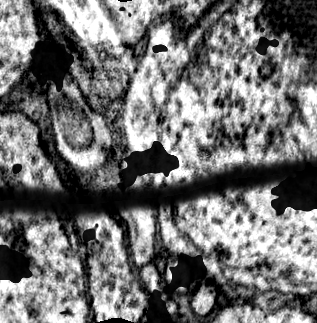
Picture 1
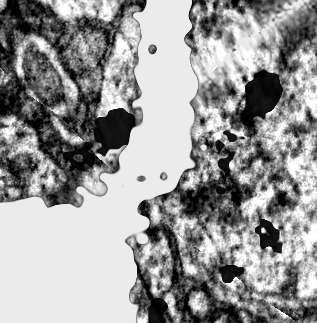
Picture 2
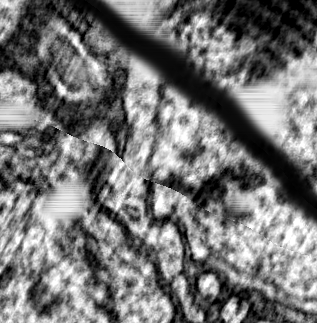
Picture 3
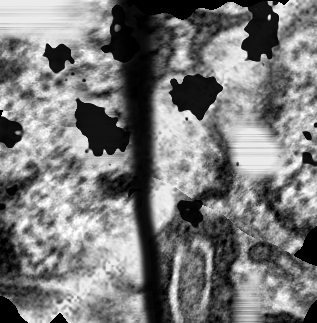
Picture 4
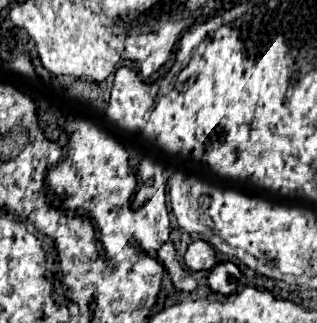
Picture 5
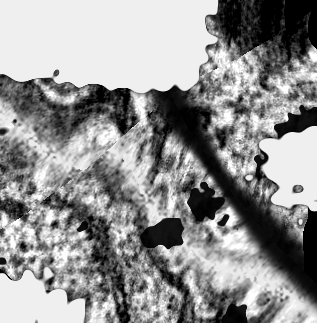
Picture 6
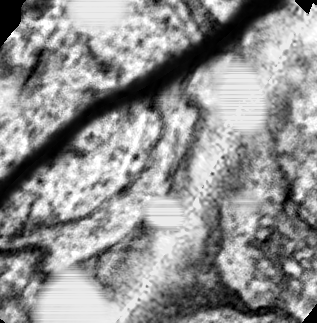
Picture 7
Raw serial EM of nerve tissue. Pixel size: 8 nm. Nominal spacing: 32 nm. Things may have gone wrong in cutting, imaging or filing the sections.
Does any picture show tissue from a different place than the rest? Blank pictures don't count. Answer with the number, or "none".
none

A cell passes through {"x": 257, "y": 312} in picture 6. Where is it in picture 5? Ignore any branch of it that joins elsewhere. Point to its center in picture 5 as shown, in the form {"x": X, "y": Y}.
{"x": 225, "y": 278}

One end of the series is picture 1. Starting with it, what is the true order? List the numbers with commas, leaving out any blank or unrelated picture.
1, 7, 3, 2, 4, 6, 5

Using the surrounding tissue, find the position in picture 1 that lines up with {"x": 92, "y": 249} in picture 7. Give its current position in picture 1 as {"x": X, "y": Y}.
{"x": 138, "y": 79}

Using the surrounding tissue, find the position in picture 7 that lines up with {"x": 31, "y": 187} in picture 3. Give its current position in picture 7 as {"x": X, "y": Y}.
{"x": 304, "y": 211}

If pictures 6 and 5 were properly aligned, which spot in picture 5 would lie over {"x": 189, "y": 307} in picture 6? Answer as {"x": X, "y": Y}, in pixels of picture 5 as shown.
{"x": 169, "y": 278}

